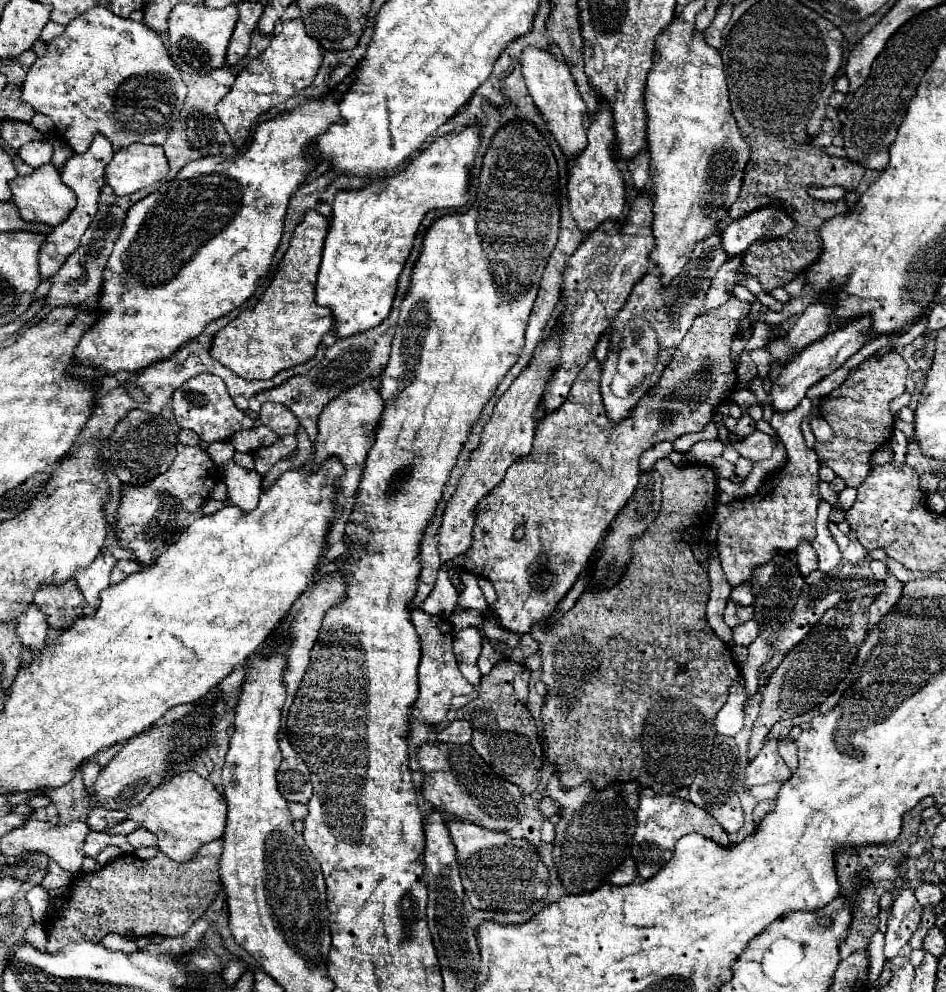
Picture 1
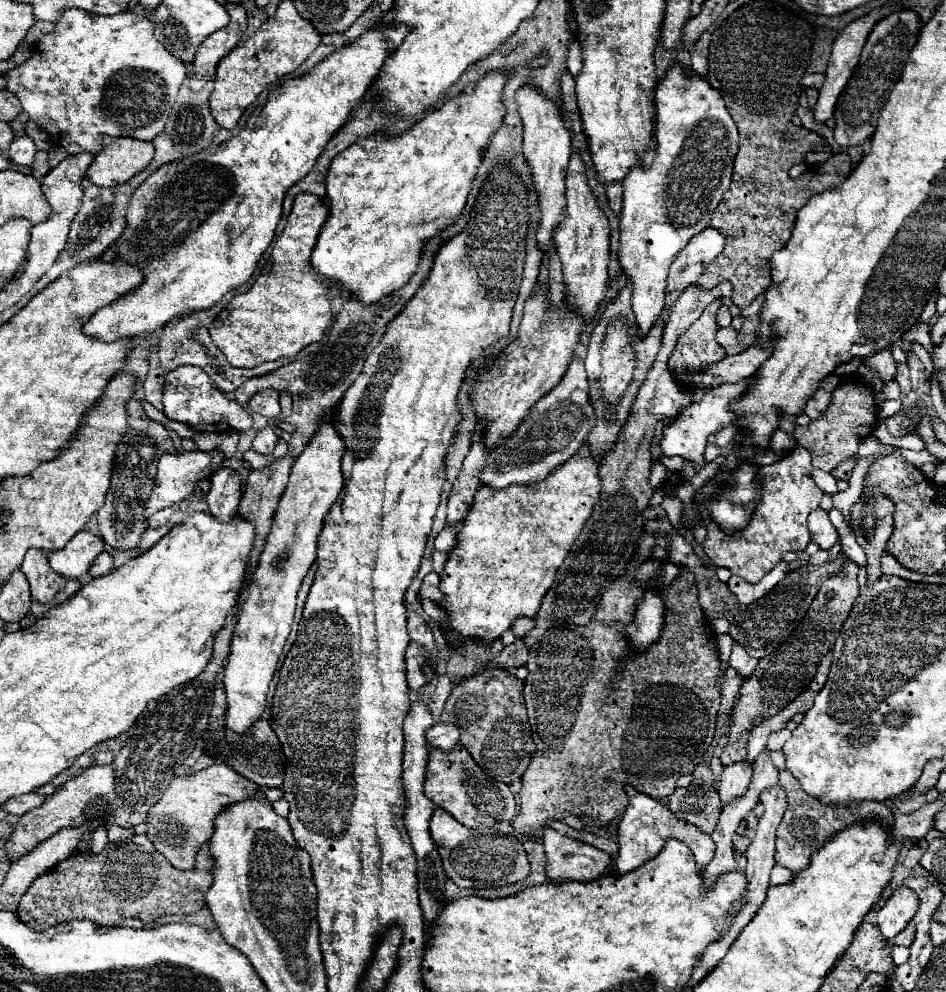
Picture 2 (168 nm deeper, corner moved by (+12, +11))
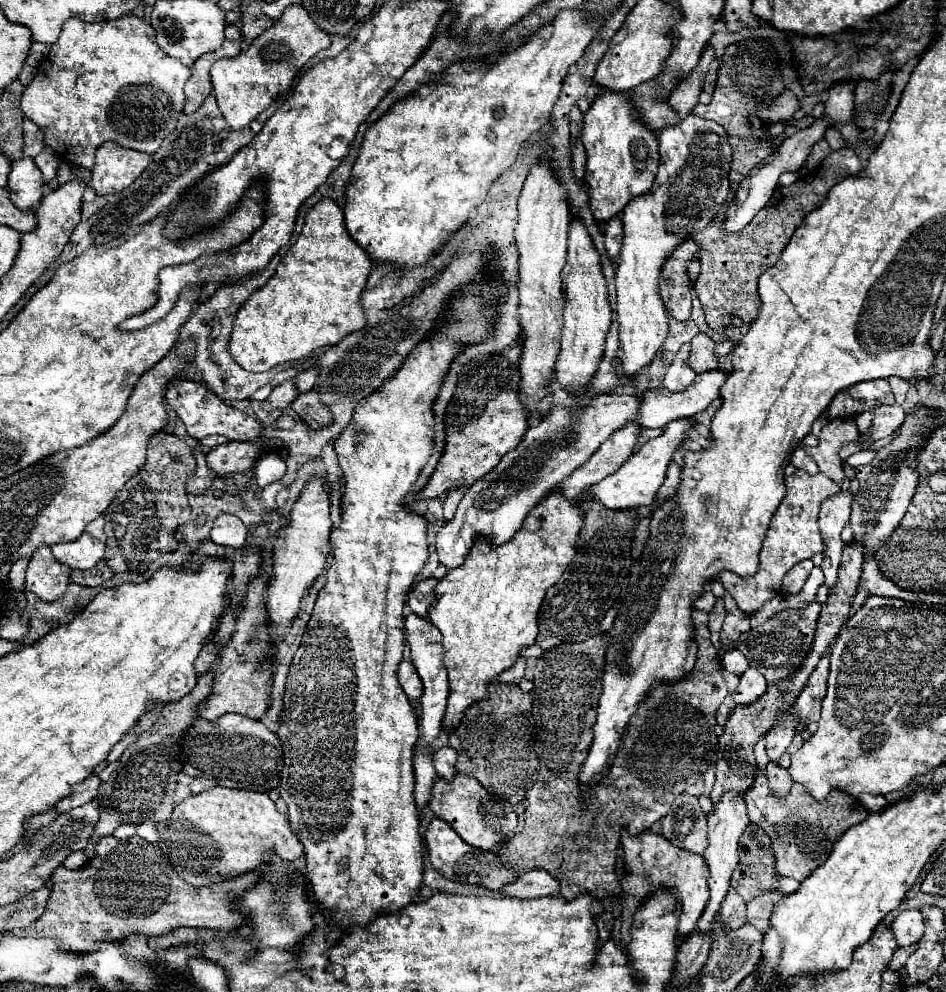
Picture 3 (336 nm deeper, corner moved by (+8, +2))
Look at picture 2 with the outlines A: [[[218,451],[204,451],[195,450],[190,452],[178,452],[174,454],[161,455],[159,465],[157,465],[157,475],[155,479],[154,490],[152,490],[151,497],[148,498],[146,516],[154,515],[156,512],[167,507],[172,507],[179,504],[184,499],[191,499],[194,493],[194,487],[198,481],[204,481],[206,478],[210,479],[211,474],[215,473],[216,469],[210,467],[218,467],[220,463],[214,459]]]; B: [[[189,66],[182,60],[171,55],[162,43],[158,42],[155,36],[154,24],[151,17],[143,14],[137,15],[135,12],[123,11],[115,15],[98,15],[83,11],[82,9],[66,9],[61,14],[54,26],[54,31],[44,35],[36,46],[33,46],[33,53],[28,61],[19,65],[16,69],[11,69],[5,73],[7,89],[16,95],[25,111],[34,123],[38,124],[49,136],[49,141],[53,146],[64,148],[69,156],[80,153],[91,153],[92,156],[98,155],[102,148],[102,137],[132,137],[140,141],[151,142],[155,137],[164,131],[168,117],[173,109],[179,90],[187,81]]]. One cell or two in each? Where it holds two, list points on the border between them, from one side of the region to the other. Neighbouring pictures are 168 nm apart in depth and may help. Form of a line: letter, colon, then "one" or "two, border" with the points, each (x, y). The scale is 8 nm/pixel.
A: one
B: one

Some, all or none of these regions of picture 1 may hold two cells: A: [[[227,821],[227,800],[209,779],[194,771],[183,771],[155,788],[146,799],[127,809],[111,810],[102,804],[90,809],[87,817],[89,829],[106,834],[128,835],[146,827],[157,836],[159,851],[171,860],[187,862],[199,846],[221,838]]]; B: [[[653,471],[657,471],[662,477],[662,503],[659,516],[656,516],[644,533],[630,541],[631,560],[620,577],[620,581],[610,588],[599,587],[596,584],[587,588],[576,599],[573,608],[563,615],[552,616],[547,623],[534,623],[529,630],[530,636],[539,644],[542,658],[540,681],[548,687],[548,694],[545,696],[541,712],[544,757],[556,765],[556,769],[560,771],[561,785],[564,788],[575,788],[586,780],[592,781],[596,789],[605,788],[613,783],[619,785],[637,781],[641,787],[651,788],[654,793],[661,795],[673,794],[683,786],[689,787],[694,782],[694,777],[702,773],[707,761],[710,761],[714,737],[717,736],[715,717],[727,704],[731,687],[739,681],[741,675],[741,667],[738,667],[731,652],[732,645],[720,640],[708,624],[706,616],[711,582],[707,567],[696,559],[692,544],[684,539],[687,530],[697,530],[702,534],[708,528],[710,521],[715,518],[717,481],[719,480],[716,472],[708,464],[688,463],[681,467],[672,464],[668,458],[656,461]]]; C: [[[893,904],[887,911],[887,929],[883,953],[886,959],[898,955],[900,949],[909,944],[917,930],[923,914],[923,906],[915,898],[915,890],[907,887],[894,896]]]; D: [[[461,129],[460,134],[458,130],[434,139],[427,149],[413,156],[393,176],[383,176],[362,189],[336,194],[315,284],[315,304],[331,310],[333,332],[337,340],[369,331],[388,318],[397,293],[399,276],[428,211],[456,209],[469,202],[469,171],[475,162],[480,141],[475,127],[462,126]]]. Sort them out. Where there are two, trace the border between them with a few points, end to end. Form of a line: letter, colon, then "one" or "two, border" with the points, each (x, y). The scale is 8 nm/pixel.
A: one
B: one
C: one
D: one

